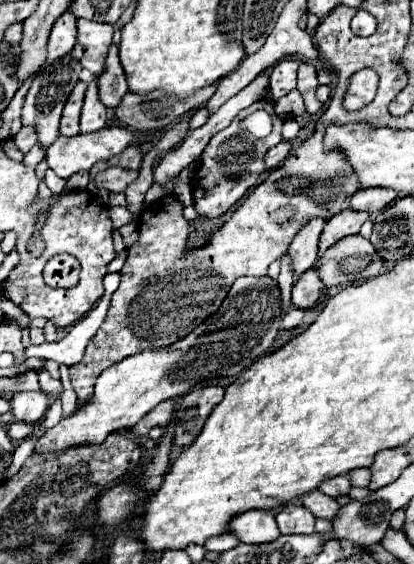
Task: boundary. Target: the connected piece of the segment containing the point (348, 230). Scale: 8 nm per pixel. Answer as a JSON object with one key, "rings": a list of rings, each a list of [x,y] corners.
{"rings":[[[345,209],[339,215],[335,215],[333,219],[329,219],[325,223],[325,229],[323,229],[321,239],[319,239],[319,255],[323,255],[339,239],[359,233],[359,229],[367,221],[367,217],[369,217],[369,213],[365,213],[365,211]]]}

